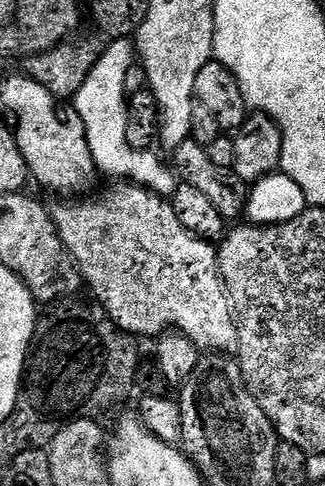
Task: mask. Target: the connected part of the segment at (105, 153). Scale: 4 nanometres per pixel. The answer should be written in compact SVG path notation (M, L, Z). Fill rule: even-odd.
M74 94L71 105L77 109L83 124L87 128L87 144L91 148L93 163L97 165L98 171L102 175L114 174L114 179L128 180L136 185L146 186L148 190L153 190L162 196L172 196L177 191L179 179L166 163L165 167L149 150L131 148L131 144L127 144L127 120L129 119L127 94Z

